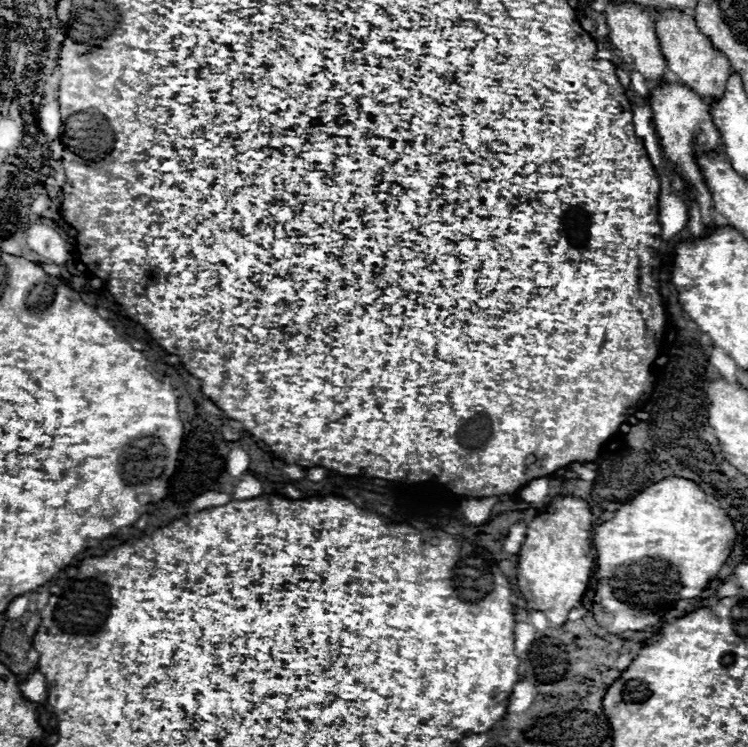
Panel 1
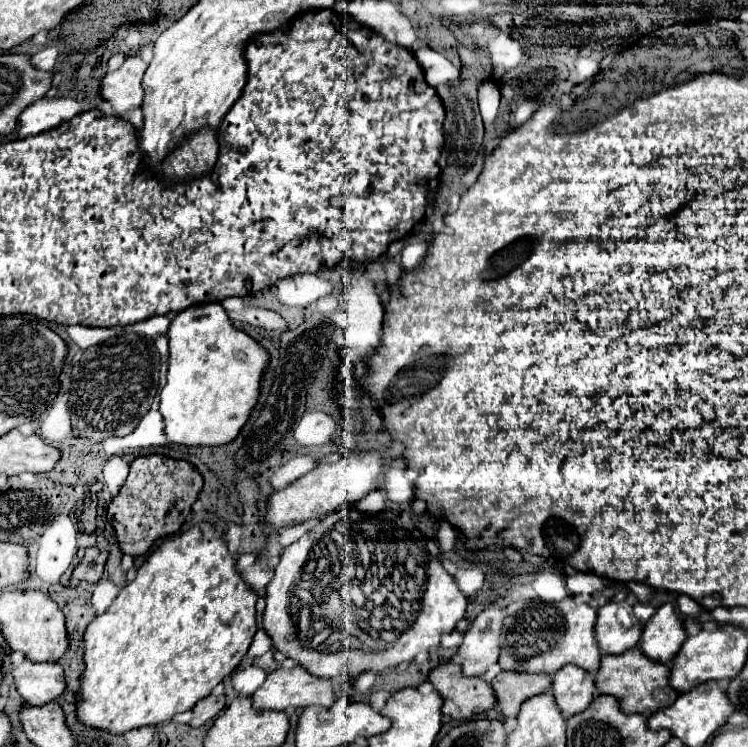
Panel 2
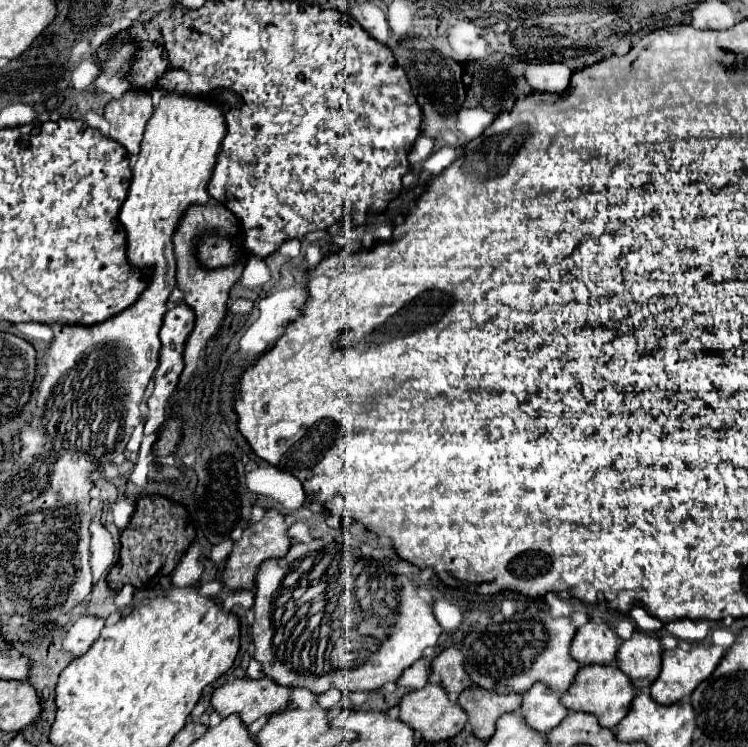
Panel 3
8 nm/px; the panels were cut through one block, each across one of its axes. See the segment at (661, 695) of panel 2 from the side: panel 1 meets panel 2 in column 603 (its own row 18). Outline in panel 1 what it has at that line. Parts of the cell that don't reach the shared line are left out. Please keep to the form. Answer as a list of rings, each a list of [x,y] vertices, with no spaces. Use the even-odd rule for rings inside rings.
[[[662,10],[660,14],[656,14],[656,34],[668,70],[680,84],[688,86],[704,100],[718,100],[724,96],[726,80],[730,76],[730,62],[724,58],[724,54],[718,54],[718,50],[712,48],[710,40],[698,30],[694,16],[682,10]]]

